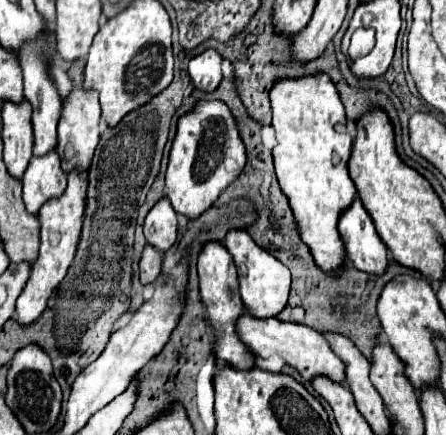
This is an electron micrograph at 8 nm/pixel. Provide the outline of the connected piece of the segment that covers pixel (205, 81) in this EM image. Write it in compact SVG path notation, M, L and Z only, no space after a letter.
M206 49L188 63L192 85L202 91L214 91L222 81L222 55L216 49Z

